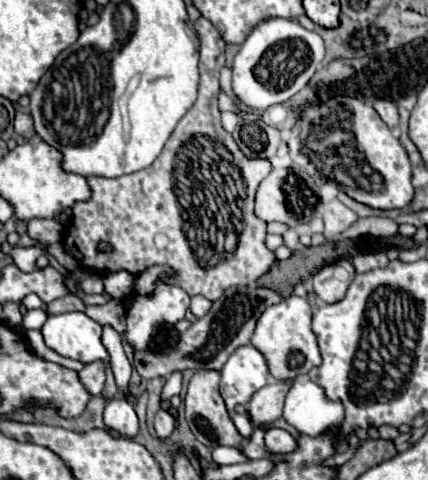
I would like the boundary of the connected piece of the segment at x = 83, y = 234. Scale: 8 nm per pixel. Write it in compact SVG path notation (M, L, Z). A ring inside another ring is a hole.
M200 17L194 27L200 39L200 87L194 107L176 125L172 137L150 167L122 175L118 179L88 177L92 197L88 203L84 201L72 207L72 223L68 223L62 243L86 271L100 275L104 275L106 271L128 271L138 277L152 265L168 265L172 269L172 275L160 273L160 279L164 283L176 285L188 295L204 295L206 299L216 301L230 285L254 283L278 263L276 253L270 251L264 241L268 235L266 223L254 213L254 197L258 185L264 177L270 175L272 165L268 159L244 155L238 149L234 137L222 127L218 109L218 77L220 69L226 65L226 43L208 19ZM102 241L110 245L110 251L98 249Z

